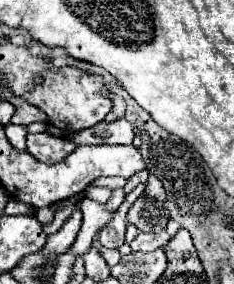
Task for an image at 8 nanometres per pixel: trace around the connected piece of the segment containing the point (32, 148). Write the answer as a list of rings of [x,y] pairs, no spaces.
[[[48,132],[42,134],[28,134],[28,152],[46,164],[56,164],[62,162],[68,154],[72,154],[76,144],[72,144],[66,138],[52,136]]]

